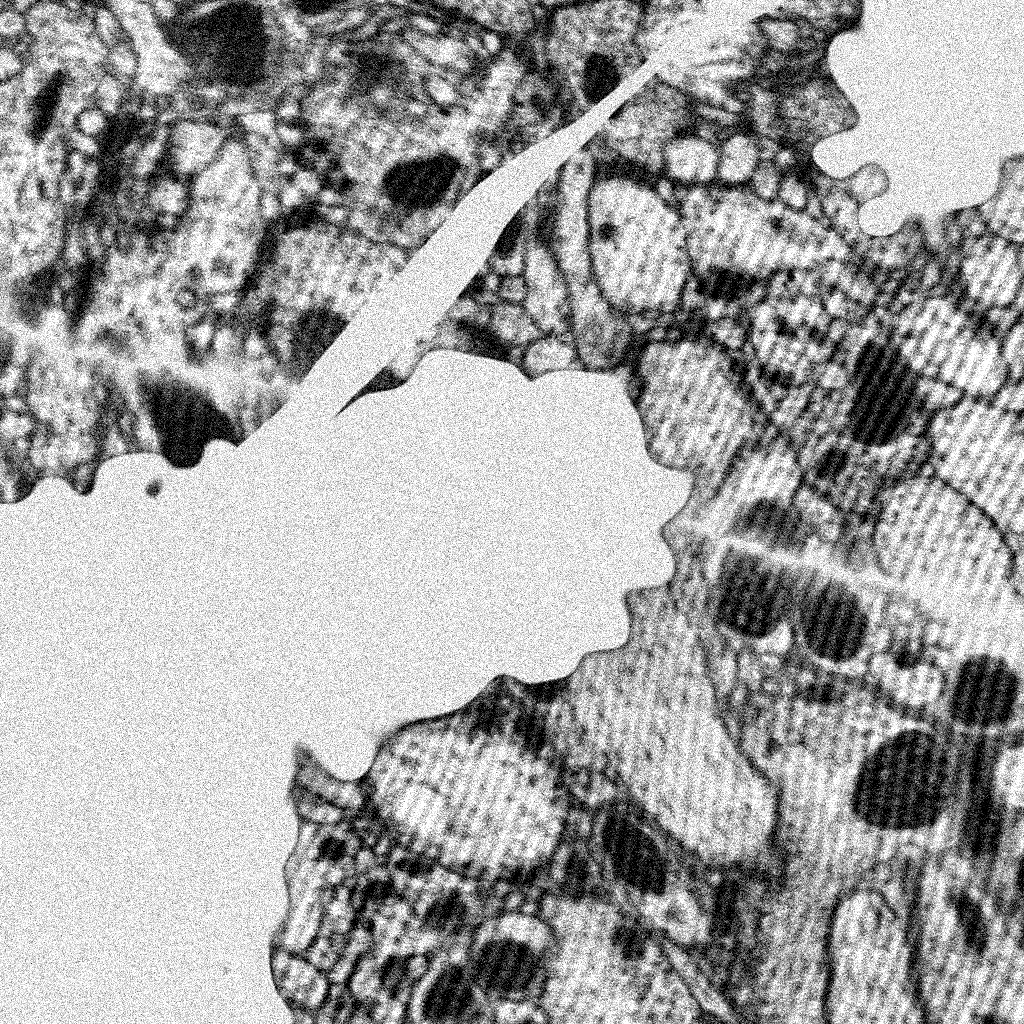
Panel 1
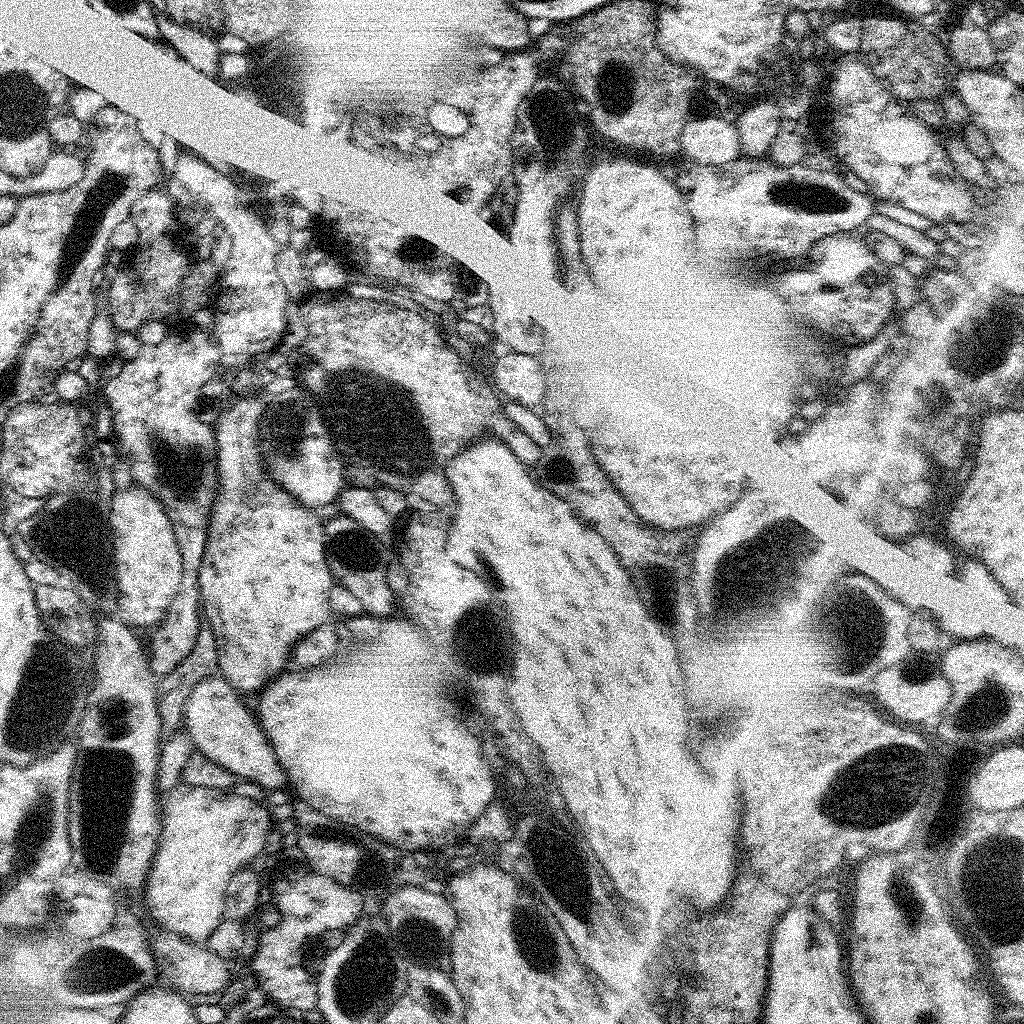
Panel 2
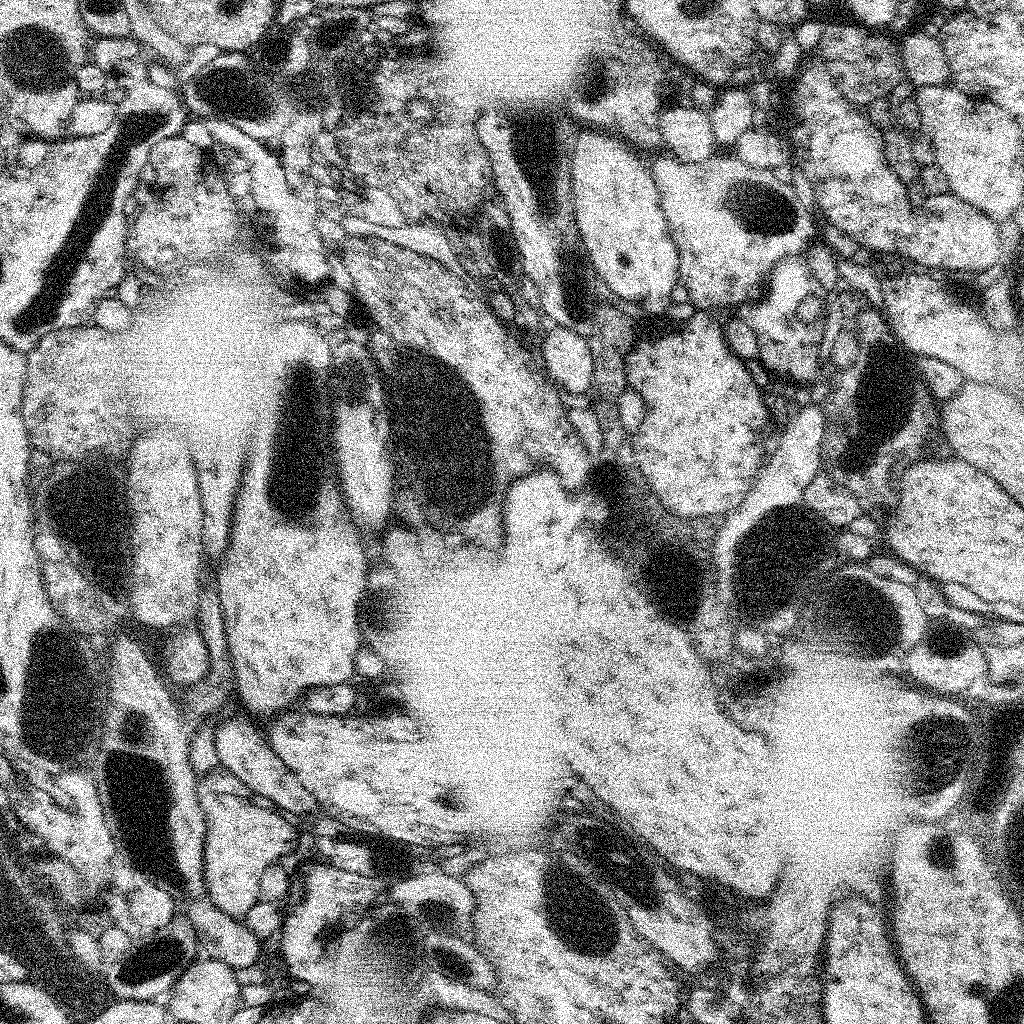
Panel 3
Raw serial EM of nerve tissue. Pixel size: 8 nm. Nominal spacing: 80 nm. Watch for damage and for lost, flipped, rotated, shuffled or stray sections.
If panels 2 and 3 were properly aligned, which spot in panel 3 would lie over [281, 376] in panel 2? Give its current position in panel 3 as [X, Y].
[331, 334]

